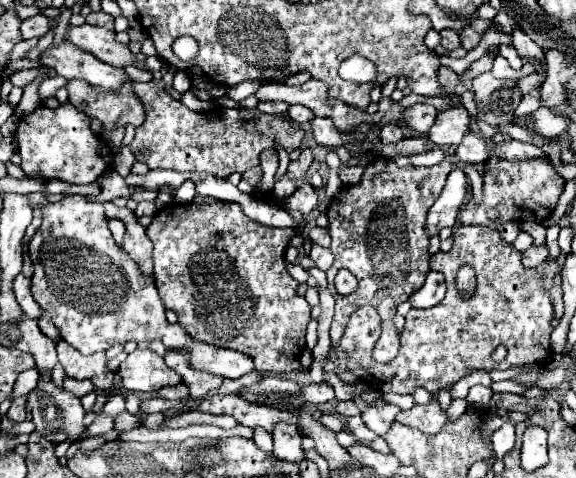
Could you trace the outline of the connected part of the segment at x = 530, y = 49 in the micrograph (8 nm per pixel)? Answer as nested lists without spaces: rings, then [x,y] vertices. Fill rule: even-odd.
[[[514,28],[514,30],[512,30],[512,44],[514,44],[518,56],[520,56],[524,62],[526,62],[528,58],[544,60],[542,48],[538,48],[538,44],[534,44],[534,40],[530,40],[530,36],[526,36],[526,32],[522,32],[522,28]]]

